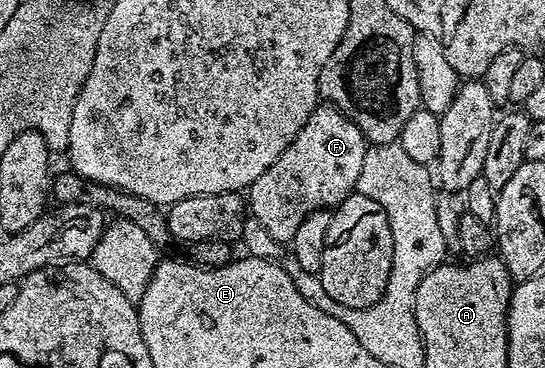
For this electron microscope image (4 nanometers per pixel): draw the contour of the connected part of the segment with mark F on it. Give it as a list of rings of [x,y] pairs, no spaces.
[[[329,106],[315,108],[284,154],[250,184],[249,215],[260,222],[278,244],[289,245],[304,218],[313,212],[337,208],[357,189],[367,147],[366,136],[344,113]]]

